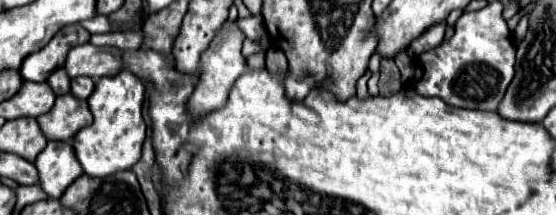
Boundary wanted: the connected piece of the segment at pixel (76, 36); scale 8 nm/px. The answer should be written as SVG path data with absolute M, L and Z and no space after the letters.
M66 25L64 29L60 29L50 39L50 43L44 49L40 49L36 53L30 53L24 59L24 65L20 67L22 79L24 81L44 83L54 69L64 65L68 51L72 47L76 47L76 45L86 43L88 37L90 37L90 33L84 27L80 27L80 25Z

